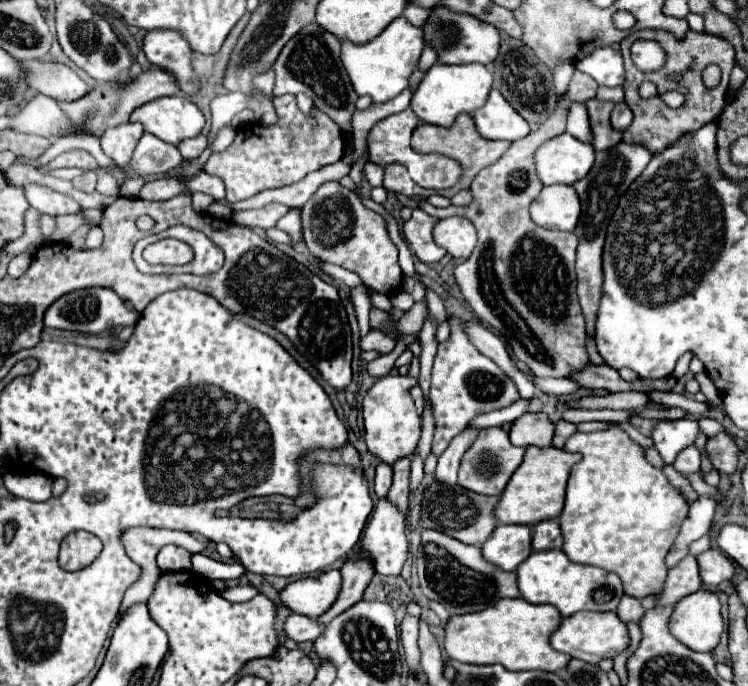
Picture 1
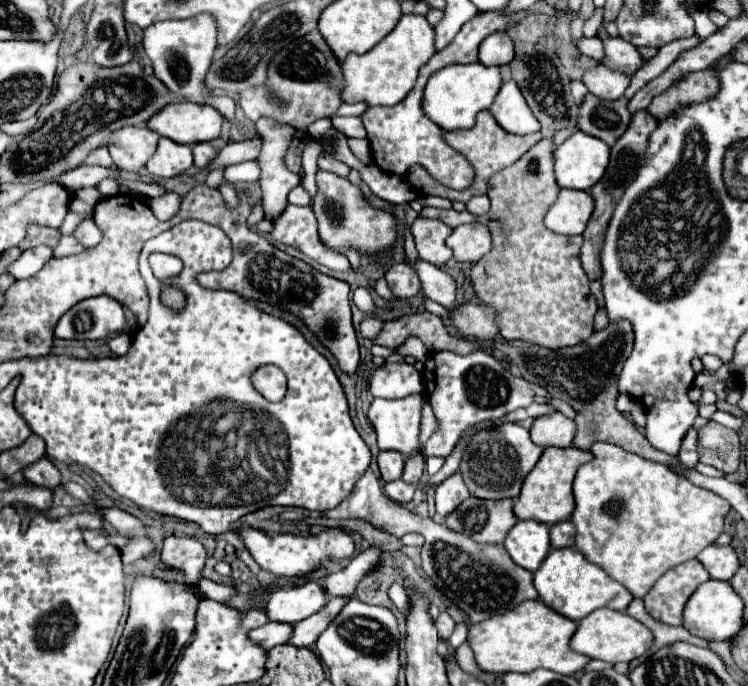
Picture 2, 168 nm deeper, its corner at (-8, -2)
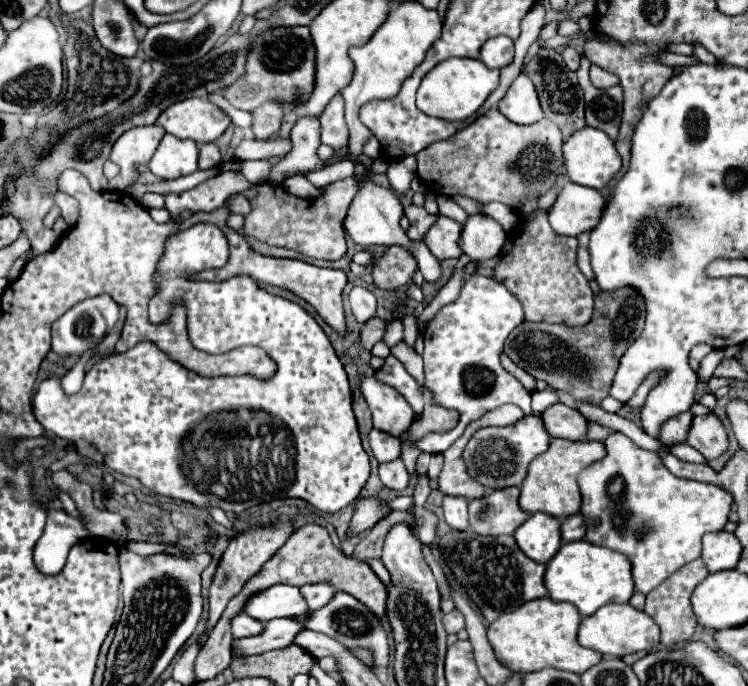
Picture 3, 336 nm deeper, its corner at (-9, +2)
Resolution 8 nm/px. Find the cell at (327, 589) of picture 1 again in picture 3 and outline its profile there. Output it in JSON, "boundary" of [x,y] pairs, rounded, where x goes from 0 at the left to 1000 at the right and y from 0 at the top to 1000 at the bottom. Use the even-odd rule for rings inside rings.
{"boundary":[[[364,853],[342,864],[342,870],[334,870],[334,882],[326,891],[350,908],[358,908],[374,899],[406,897],[412,891],[412,879],[398,856]]]}

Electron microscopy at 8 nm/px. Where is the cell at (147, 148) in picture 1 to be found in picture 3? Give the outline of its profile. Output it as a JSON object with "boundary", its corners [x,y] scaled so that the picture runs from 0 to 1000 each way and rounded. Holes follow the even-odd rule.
{"boundary":[[[222,194],[198,243],[209,258],[222,264],[254,255],[265,246],[265,208]]]}

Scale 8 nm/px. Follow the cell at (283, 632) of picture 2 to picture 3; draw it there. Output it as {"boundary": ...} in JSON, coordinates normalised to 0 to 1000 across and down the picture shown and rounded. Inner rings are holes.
{"boundary":[[[321,894],[316,899],[316,905],[310,908],[310,926],[313,926],[313,931],[340,929],[340,926],[348,926],[350,920],[353,920],[353,908],[342,905],[340,899],[334,899],[329,894]]]}

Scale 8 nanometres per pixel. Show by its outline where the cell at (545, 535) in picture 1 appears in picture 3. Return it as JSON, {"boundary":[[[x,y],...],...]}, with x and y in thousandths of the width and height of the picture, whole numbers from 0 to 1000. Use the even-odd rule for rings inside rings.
{"boundary":[[[762,751],[754,757],[751,768],[751,789],[759,792],[759,789],[773,789],[773,786],[781,786],[781,777],[783,777],[783,768],[781,768],[781,757],[778,751]]]}

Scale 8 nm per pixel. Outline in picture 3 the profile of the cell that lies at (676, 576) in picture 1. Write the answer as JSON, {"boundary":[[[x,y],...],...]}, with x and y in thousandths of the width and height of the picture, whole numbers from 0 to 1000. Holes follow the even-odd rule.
{"boundary":[[[930,815],[930,818],[922,818],[917,821],[912,829],[906,829],[904,835],[898,835],[885,853],[880,853],[877,859],[872,859],[872,864],[864,867],[864,885],[861,885],[861,894],[869,897],[880,914],[882,914],[882,923],[885,923],[885,937],[888,940],[904,940],[904,937],[912,937],[912,934],[920,934],[930,917],[930,899],[925,894],[925,885],[922,885],[922,867],[928,862],[928,856],[947,838],[947,829],[941,824],[939,815]]]}

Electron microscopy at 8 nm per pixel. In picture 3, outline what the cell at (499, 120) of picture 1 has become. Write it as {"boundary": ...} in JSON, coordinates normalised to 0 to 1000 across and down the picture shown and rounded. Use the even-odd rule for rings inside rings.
{"boundary":[[[701,106],[684,118],[682,130],[668,144],[666,159],[674,171],[679,171],[682,176],[693,182],[711,182],[727,171],[722,150],[719,150],[717,130]]]}

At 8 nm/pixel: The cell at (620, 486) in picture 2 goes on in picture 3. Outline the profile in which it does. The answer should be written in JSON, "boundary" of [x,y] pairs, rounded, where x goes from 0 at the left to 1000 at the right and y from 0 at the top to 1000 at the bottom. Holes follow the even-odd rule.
{"boundary":[[[818,631],[807,643],[807,652],[810,652],[810,666],[805,672],[781,681],[773,690],[773,710],[778,719],[775,751],[781,754],[786,768],[783,789],[837,809],[845,824],[848,856],[853,864],[864,867],[904,829],[936,812],[939,780],[965,774],[968,765],[973,762],[979,722],[973,722],[965,710],[925,698],[909,698],[898,692],[877,660],[850,652],[850,646],[832,631]]]}

